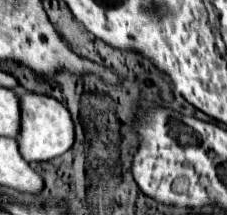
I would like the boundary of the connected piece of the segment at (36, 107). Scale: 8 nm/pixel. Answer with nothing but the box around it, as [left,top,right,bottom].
[17,93,75,161]

